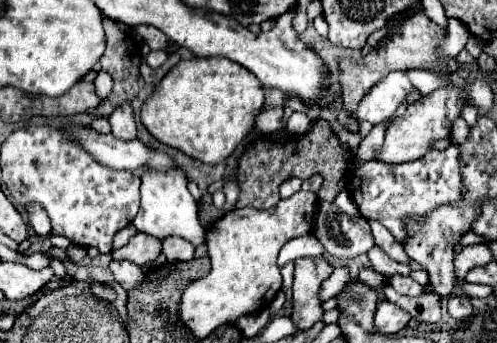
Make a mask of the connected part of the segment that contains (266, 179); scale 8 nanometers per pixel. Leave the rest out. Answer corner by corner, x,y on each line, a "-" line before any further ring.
314,121
310,131
306,131
304,135
294,135
286,143
256,137
256,141
240,157
240,207
250,205
254,209
270,209
278,203
278,187
282,181
286,181
288,177
310,179
316,173
324,179
322,189
318,191
318,201
334,201
334,197
338,195
338,181
346,171
346,163
348,161
344,157
340,141
332,135
326,121

